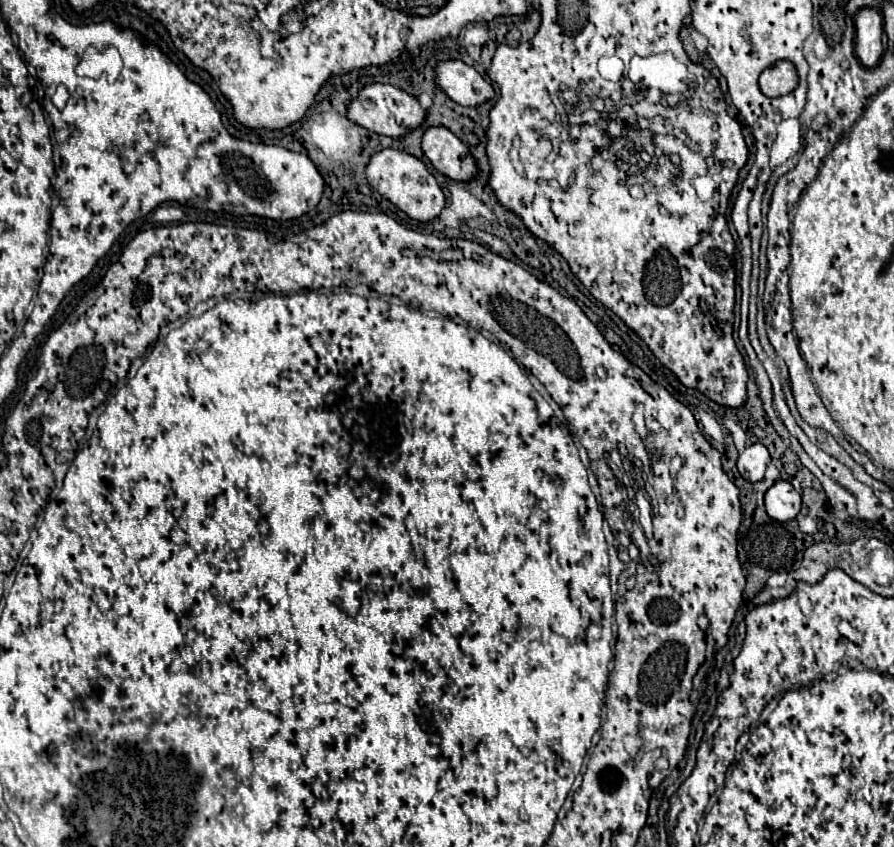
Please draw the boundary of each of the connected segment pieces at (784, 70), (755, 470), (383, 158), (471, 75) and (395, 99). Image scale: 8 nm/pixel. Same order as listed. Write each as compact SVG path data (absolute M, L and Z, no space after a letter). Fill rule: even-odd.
M777 61L767 67L759 77L759 87L767 97L781 97L791 93L799 83L797 69L791 61Z
M755 443L755 445L751 445L751 447L747 447L745 451L739 453L737 469L739 469L743 479L755 483L755 481L763 479L769 463L771 463L771 457L769 457L767 447L761 445L761 443Z
M389 147L389 149L383 149L375 155L371 155L371 159L365 167L365 175L367 175L369 185L375 191L379 191L385 199L389 199L401 211L405 211L411 219L431 221L445 207L445 195L443 195L437 179L429 173L429 169L425 167L423 161L419 161L417 157L413 157L405 151Z
M459 59L439 61L435 67L435 83L451 101L467 107L485 103L495 95L491 83Z
M371 83L371 85L365 85L363 89L359 89L357 97L349 103L347 117L353 123L357 123L369 131L375 131L379 135L401 137L407 131L421 125L421 121L425 117L425 109L421 107L421 103L415 97L411 97L409 93L397 89L389 83Z

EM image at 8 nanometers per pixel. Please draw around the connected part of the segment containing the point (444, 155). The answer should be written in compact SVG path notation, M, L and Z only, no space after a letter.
M443 125L425 129L421 149L431 165L449 179L469 181L477 173L475 159L471 157L467 145Z

